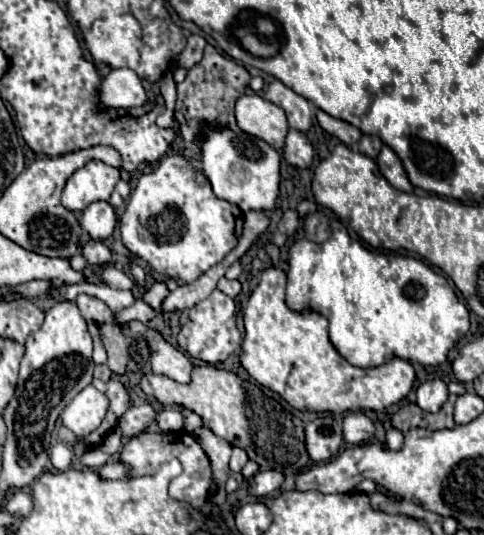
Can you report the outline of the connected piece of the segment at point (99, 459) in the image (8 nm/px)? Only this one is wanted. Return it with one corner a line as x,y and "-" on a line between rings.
88,450
86,454
82,454
82,464
86,464
88,468
100,468
100,466
104,466
108,460
110,460
110,454
106,454
106,452
102,452
102,450

